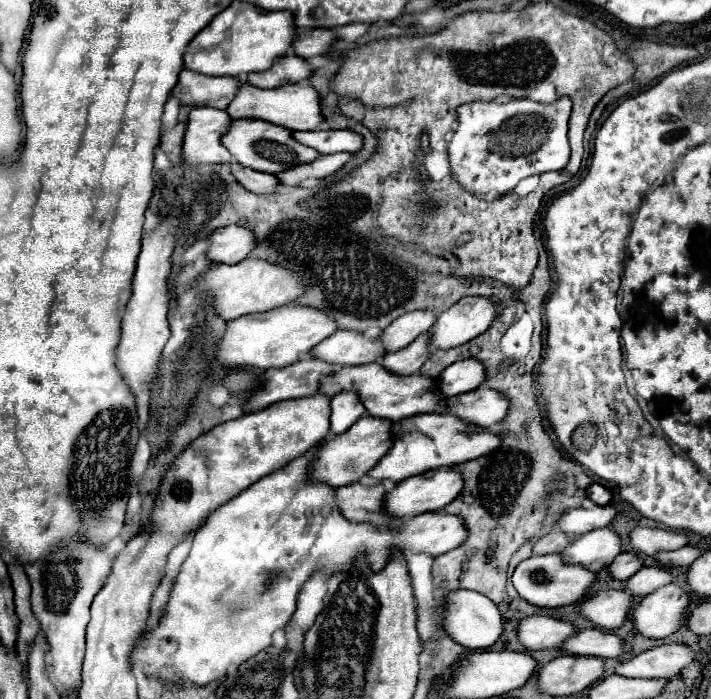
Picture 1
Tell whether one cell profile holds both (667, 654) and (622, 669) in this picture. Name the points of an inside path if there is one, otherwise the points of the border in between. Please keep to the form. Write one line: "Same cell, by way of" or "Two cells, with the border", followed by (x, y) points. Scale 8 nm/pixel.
Same cell, by way of (650, 671)

